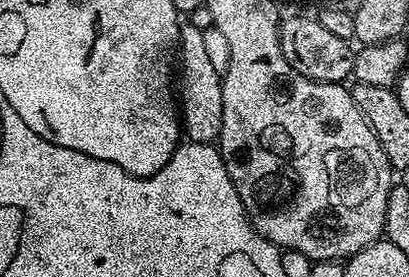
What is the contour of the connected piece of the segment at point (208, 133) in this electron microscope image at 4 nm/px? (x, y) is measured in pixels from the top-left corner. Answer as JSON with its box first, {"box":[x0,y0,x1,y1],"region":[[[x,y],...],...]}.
{"box":[179,25,223,143],"region":[[[185,25],[179,40],[179,118],[183,124],[183,135],[190,143],[213,143],[220,140],[223,129],[222,72],[211,66],[203,31]]]}

